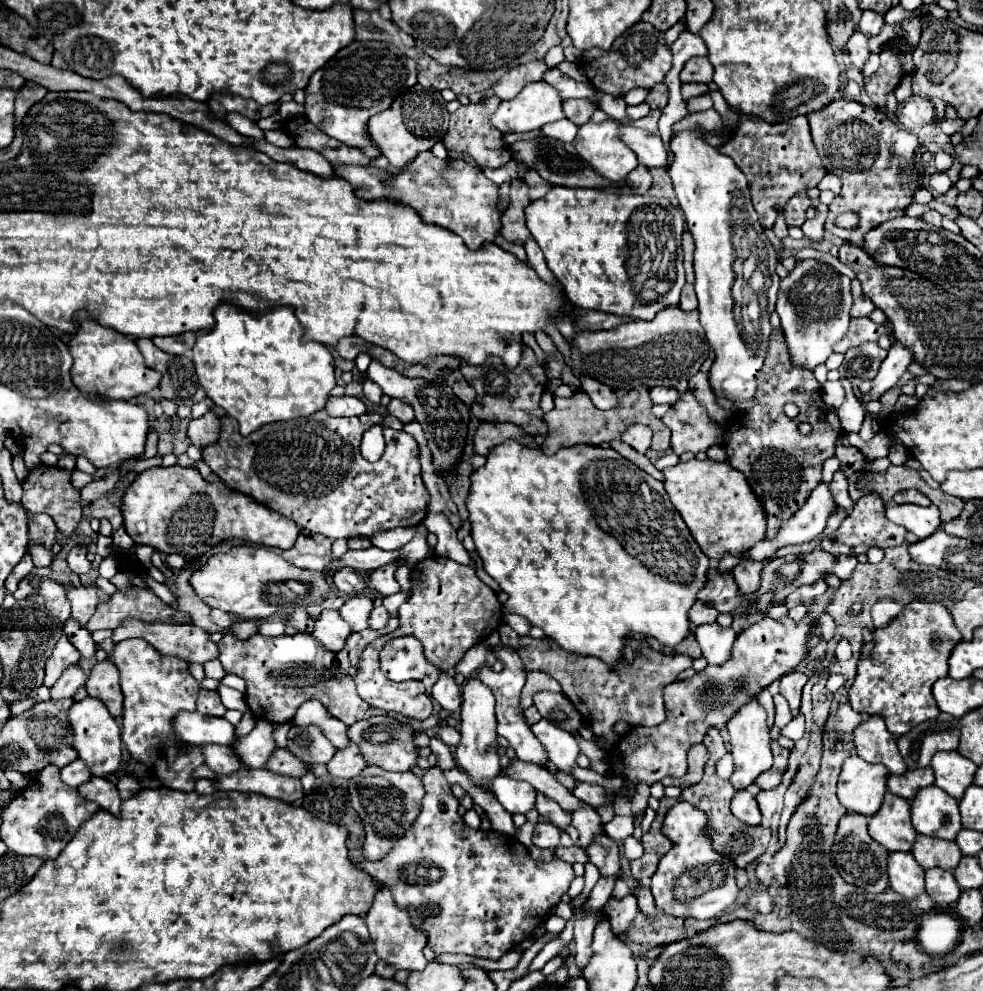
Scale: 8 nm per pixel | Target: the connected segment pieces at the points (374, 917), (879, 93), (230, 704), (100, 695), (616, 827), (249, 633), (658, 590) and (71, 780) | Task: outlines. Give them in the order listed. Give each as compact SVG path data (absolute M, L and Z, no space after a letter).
M381 887L375 895L375 901L365 917L365 923L369 927L373 945L375 945L375 953L379 959L383 959L385 963L393 965L395 969L405 969L405 971L423 971L423 967L427 965L427 959L423 955L423 947L427 945L427 935L419 929L415 929L409 921L409 915L405 913L405 909L399 909L397 903L393 901L391 893Z
M885 47L879 57L881 57L881 67L873 75L865 77L865 91L877 107L885 107L887 93L895 91L895 87L903 77L903 71L899 67L897 53L891 47Z
M219 685L219 695L221 695L221 701L223 701L223 705L227 709L239 709L243 713L249 709L245 699L243 699L243 693L239 693L239 691L233 691L233 689L225 687L225 685Z
M111 659L93 665L85 687L91 697L101 699L105 703L105 707L113 717L123 715L123 693L119 687L119 671Z
M613 817L613 821L605 825L605 833L615 841L627 839L629 835L633 835L633 829L633 817Z
M237 621L229 627L229 633L237 639L249 639L257 633L257 623L255 621Z
M505 441L505 443L497 445L497 447L493 447L491 453L487 455L485 467L479 469L479 471L475 471L471 479L473 479L473 485L471 485L471 493L469 493L469 497L467 497L469 519L471 519L471 525L473 525L471 535L473 535L473 541L475 541L475 549L477 549L479 557L481 557L481 561L483 561L483 569L485 569L485 571L499 583L499 587L509 595L509 599L507 599L505 605L503 605L503 615L509 615L509 613L523 615L531 625L543 629L543 633L545 633L549 639L553 639L561 649L565 649L565 651L569 651L569 653L577 653L577 655L593 655L593 657L597 657L597 659L601 659L601 661L605 661L605 663L619 663L619 661L623 659L623 647L625 647L623 641L629 639L629 637L635 635L635 633L645 635L645 637L653 637L653 639L657 639L657 641L659 641L661 645L665 645L665 647L675 647L677 643L681 643L681 641L685 639L685 635L689 633L689 617L687 617L687 611L689 611L691 605L697 601L697 591L705 587L705 583L707 583L707 571L709 571L711 563L709 563L709 557L699 549L697 541L695 541L693 535L689 533L689 529L687 529L685 521L681 519L681 515L679 515L679 519L677 519L677 509L671 505L669 495L667 495L667 491L665 491L665 487L663 487L661 481L653 479L651 475L647 475L645 471L641 471L637 465L633 465L631 461L627 461L625 457L621 457L621 455L619 455L617 451L613 451L613 449L601 449L601 447L593 447L593 445L575 445L575 447L561 449L561 451L557 451L555 455L545 455L545 453L539 451L539 449L523 447L523 445L519 445L517 441Z
M75 759L73 763L69 763L67 767L61 769L61 779L69 787L79 787L81 783L87 783L89 777L91 777L91 773L89 773L89 769L85 767L85 763L81 759Z

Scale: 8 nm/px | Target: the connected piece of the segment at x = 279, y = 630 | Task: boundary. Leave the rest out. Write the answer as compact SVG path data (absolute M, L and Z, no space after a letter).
M261 623L261 625L259 625L259 633L261 633L261 635L271 635L271 637L283 635L283 633L285 633L285 623L281 623L281 625L275 625L275 623Z

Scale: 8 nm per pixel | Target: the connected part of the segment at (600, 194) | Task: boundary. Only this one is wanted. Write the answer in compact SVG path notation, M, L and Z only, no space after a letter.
M553 187L543 199L529 203L525 217L533 239L545 253L549 269L563 285L563 295L573 307L651 321L661 309L679 305L679 295L685 285L681 255L685 215L675 201L661 195L615 195L597 189Z

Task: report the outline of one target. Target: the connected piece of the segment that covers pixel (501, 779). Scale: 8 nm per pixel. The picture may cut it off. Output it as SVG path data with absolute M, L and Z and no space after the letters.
M499 775L491 783L491 791L497 797L497 801L509 811L509 813L527 813L535 807L535 795L537 791L523 781L511 779L507 775Z

